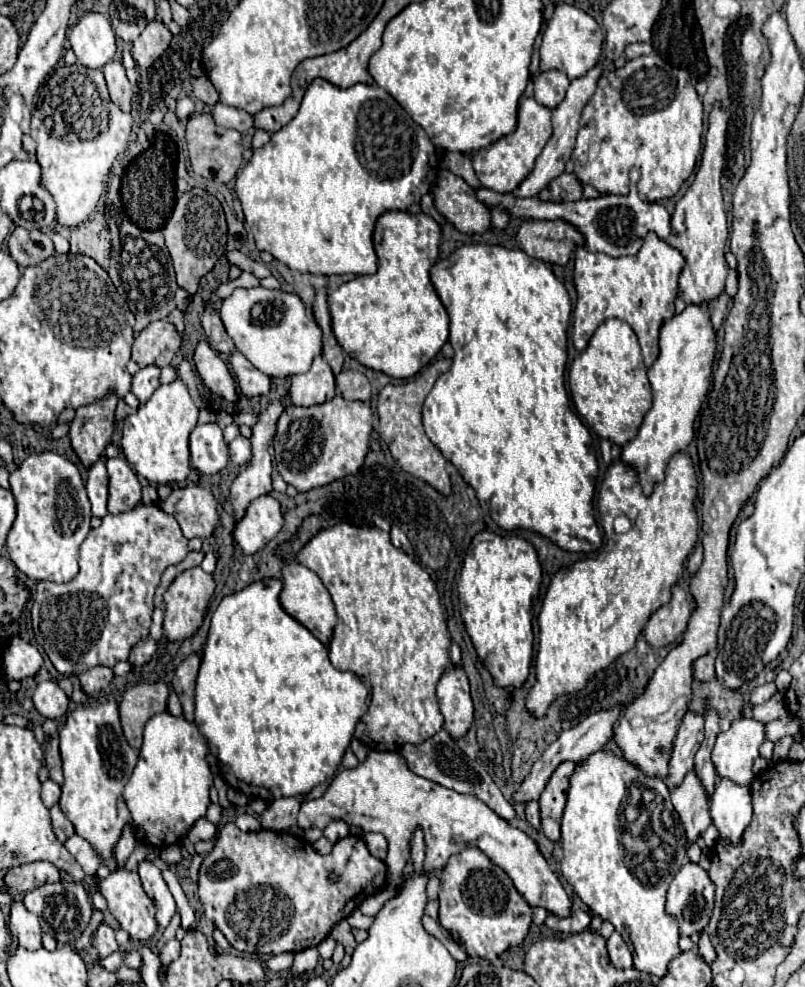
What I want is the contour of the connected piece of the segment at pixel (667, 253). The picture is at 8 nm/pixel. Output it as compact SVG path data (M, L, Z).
M647 235L643 247L633 257L609 257L593 253L587 247L577 247L574 254L573 281L577 287L577 305L572 314L572 341L577 351L583 351L605 319L621 319L631 325L639 337L645 367L649 369L659 357L659 329L675 315L677 279L685 265L683 255L667 245L657 235Z

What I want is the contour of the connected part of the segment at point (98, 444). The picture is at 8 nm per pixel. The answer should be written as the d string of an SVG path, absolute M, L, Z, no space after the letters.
M109 391L107 397L77 409L77 415L69 427L69 437L83 465L89 467L103 457L105 447L113 435L117 403L119 397L115 391Z

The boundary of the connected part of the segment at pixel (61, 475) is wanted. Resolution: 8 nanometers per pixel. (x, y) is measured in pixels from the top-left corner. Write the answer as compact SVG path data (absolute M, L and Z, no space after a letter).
M45 451L41 455L29 455L9 477L11 493L17 501L17 517L7 535L7 551L11 561L23 571L27 577L35 581L53 581L53 583L69 583L79 573L79 545L87 537L91 529L91 505L87 499L85 483L79 475L79 469L63 459L57 453Z

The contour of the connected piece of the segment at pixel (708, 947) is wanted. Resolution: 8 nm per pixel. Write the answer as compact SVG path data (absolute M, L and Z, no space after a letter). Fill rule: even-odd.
M703 931L703 933L701 933L701 941L699 941L697 949L699 949L699 955L701 955L707 963L711 963L711 961L715 959L715 951L713 951L713 945L711 945L711 941L709 941L707 931Z

